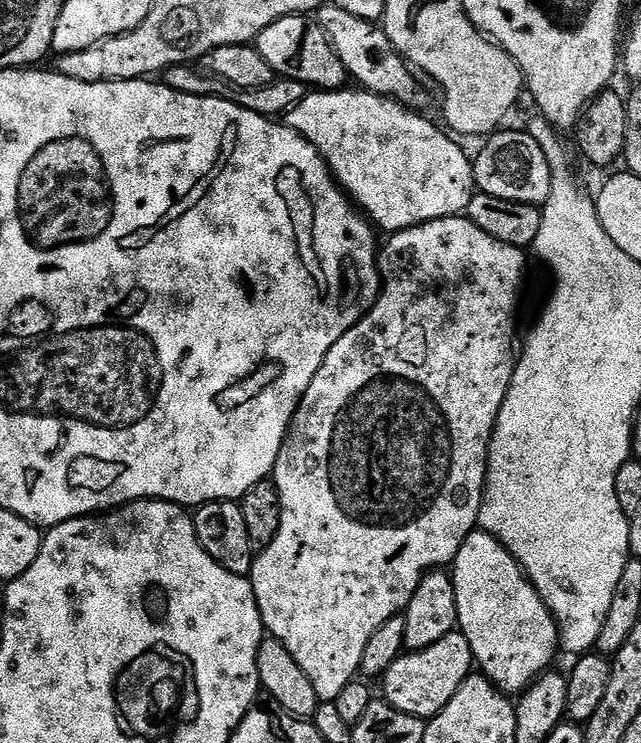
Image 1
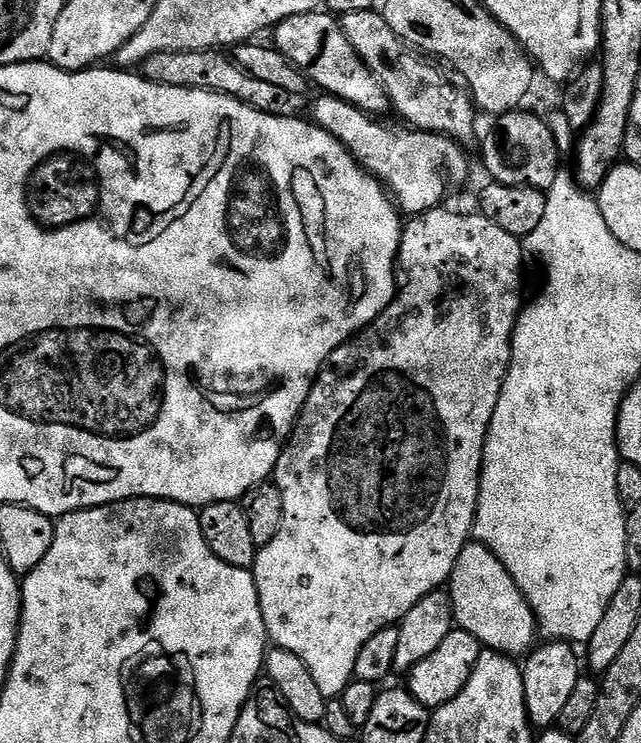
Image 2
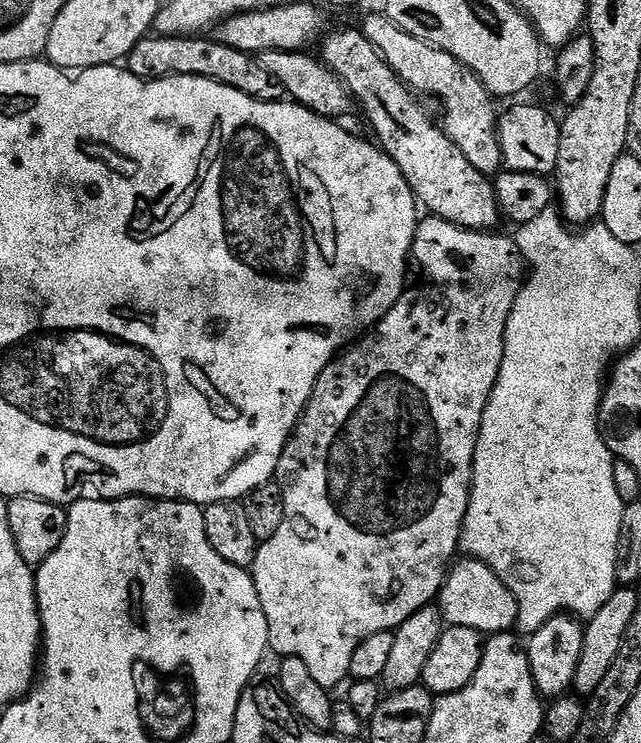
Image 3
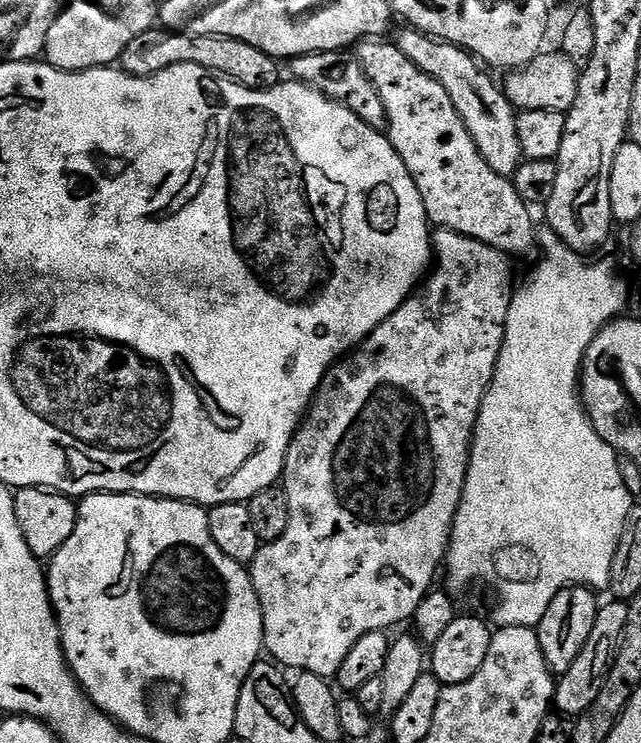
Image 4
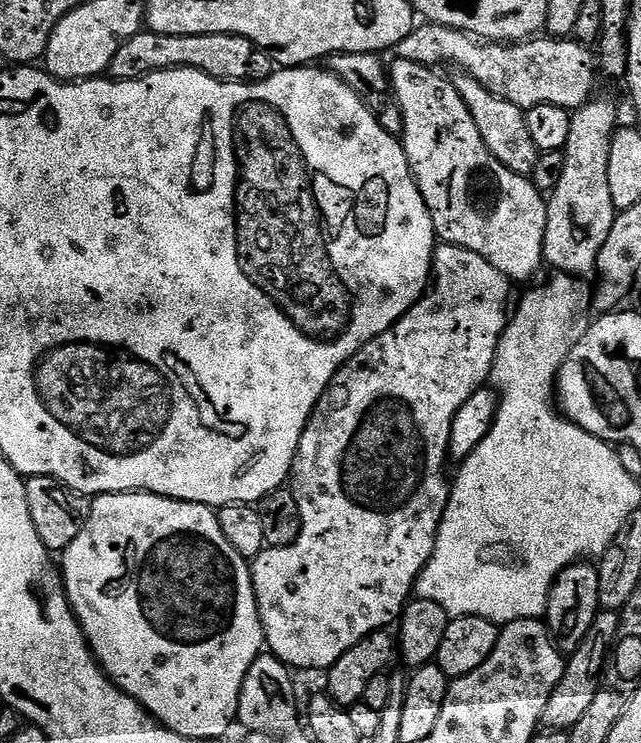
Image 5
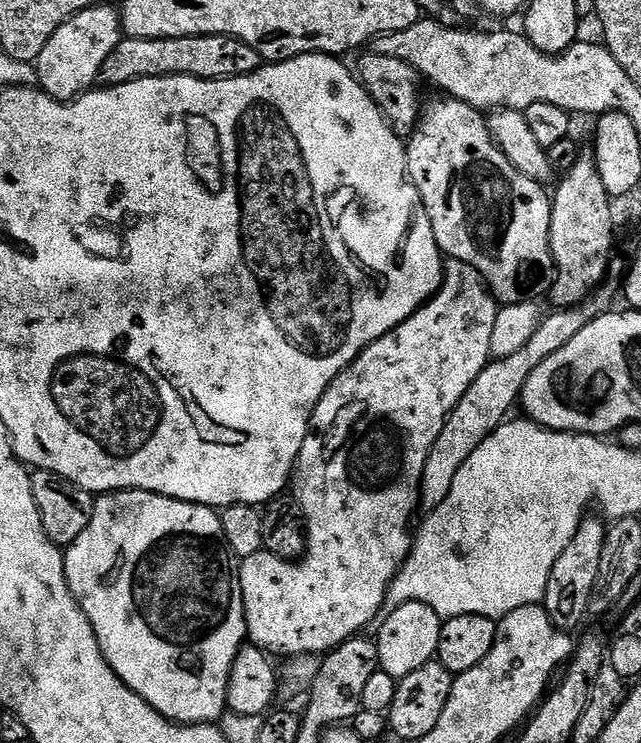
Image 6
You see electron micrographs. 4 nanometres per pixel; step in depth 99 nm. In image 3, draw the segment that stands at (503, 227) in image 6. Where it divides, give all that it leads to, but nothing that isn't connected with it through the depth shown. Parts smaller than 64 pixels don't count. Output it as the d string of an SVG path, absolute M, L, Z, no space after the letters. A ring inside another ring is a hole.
M359 27L340 28L326 36L318 51L319 59L348 87L352 99L364 110L376 131L379 147L402 170L417 201L423 207L425 204L431 215L441 216L460 228L495 229L502 213L493 181L466 162L466 154L450 142L437 117L435 120L423 104L425 101L405 86Z

